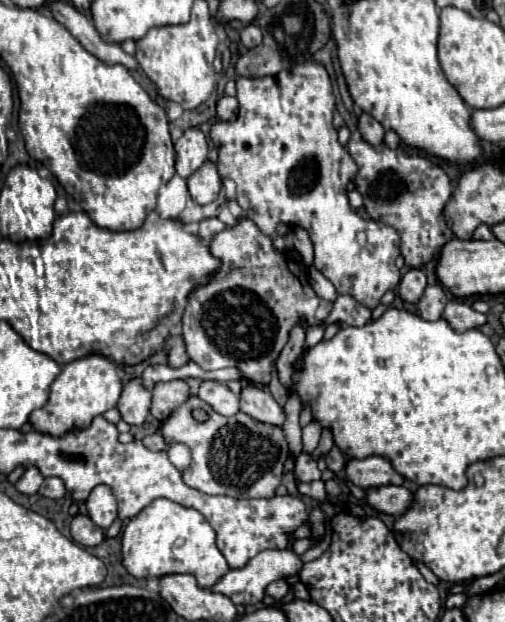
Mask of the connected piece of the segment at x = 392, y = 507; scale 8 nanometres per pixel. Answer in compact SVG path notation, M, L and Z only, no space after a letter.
M380 486L380 488L370 488L366 492L368 504L390 516L402 516L408 510L408 504L412 504L412 490L406 486Z

